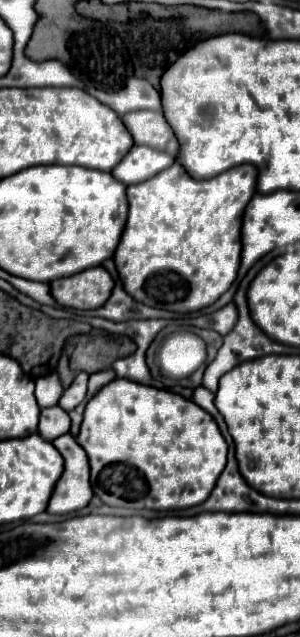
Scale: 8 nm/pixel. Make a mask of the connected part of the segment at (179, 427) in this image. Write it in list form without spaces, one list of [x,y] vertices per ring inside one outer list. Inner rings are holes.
[[[115,378],[87,402],[77,442],[89,456],[93,492],[107,506],[133,510],[167,512],[201,504],[215,488],[227,462],[227,442],[209,412],[175,392],[129,382],[125,378]]]

